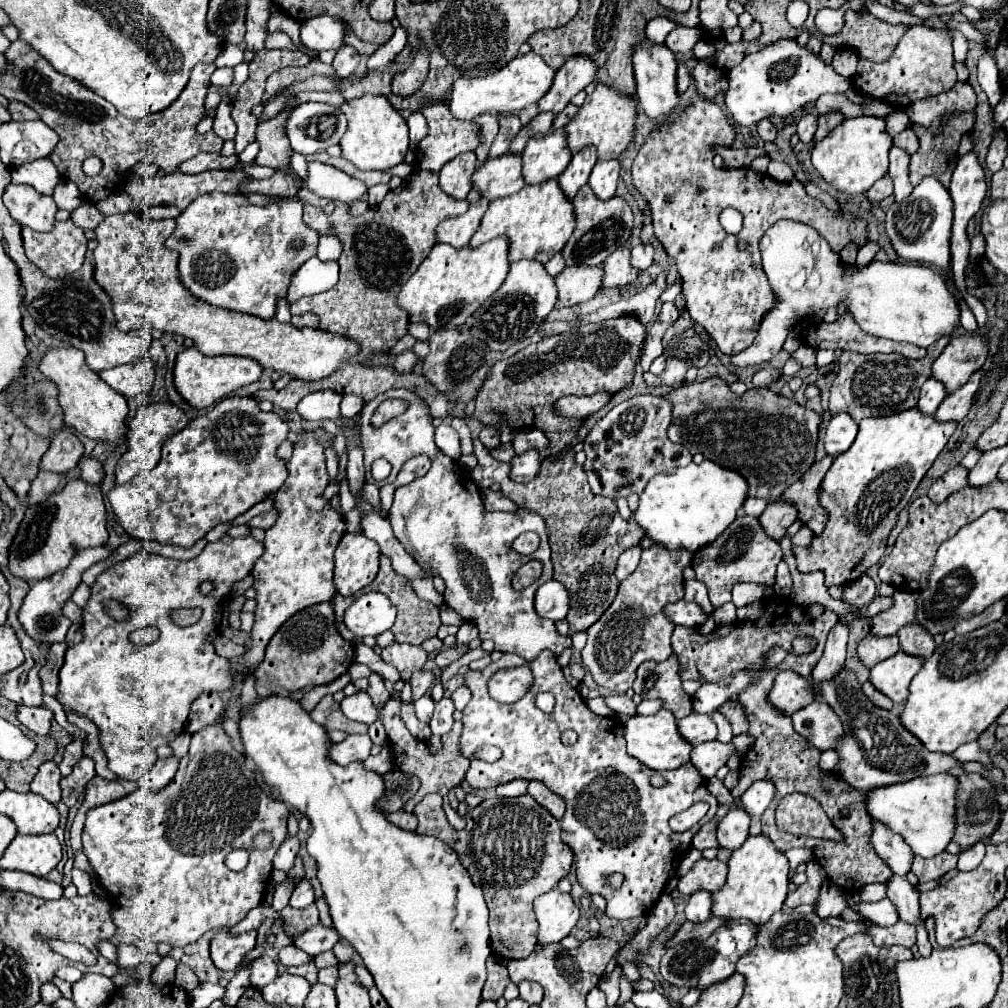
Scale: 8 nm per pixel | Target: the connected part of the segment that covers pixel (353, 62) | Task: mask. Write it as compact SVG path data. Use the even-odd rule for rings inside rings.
M345 45L343 49L339 49L337 55L335 55L335 59L333 59L333 69L335 69L335 73L339 77L353 75L353 71L357 69L357 65L359 65L359 53L351 45Z

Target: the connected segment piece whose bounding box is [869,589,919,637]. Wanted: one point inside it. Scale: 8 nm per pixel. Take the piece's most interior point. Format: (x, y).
(902, 612)

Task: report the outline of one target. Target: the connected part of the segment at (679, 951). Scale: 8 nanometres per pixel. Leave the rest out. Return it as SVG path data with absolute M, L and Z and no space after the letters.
M685 941L671 949L661 959L661 977L675 987L709 989L735 973L735 963L723 955L705 955L703 941Z

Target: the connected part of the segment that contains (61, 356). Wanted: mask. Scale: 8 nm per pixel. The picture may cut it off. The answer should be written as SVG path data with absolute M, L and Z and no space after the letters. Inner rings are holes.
M51 347L45 351L37 369L57 385L59 389L59 405L65 415L65 423L73 427L77 433L105 441L109 451L113 451L125 439L125 417L129 413L127 401L123 395L115 393L101 377L85 365L83 351L75 347Z

